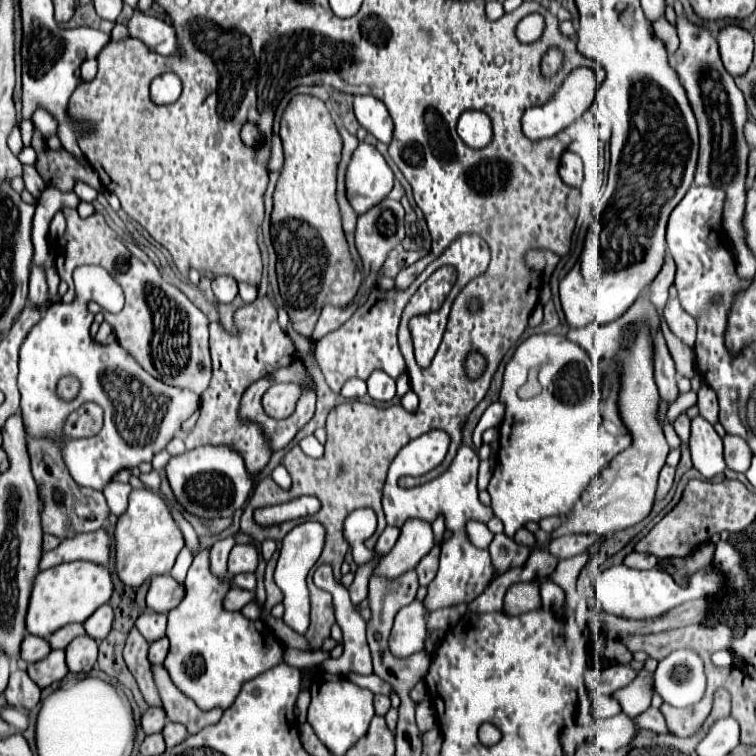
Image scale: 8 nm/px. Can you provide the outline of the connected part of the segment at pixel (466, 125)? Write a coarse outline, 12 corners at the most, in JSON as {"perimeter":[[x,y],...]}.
{"perimeter":[[466,111],[458,135],[472,149],[492,141],[492,123],[482,111]]}

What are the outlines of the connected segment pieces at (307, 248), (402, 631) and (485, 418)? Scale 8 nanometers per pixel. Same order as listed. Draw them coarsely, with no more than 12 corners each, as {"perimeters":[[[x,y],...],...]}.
{"perimeters":[[[294,95],[270,235],[284,307],[310,337],[362,283],[336,203],[342,139]],[[414,599],[394,619],[390,651],[408,657],[424,649],[428,611]],[[492,403],[474,429],[472,439],[476,449],[482,434],[498,427],[504,419],[504,405]]]}

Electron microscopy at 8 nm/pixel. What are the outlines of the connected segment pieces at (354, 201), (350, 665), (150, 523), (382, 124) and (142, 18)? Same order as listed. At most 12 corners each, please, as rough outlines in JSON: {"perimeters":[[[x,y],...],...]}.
{"perimeters":[[[360,143],[346,169],[346,199],[366,213],[394,187],[376,147]],[[336,611],[344,653],[322,663],[328,673],[370,675],[372,659],[364,619]],[[132,489],[114,529],[118,579],[140,587],[184,547],[166,503]],[[372,95],[354,97],[358,123],[392,141],[392,117]],[[134,13],[130,37],[154,53],[174,53],[174,27],[156,17]]]}

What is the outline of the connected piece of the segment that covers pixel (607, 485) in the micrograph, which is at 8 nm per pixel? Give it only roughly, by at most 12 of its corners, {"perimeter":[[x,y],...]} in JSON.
{"perimeter":[[646,293],[566,339],[618,361],[628,449],[586,487],[550,539],[610,537],[648,517],[670,451],[658,423]]}

